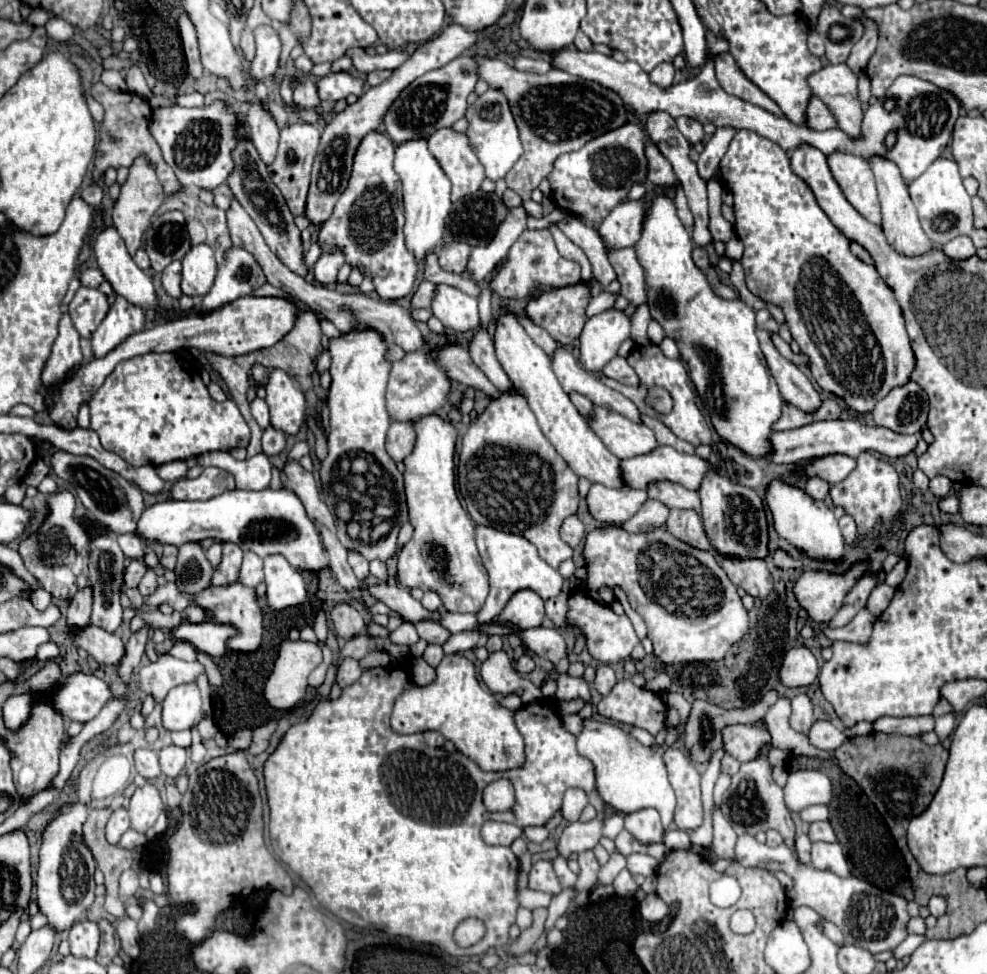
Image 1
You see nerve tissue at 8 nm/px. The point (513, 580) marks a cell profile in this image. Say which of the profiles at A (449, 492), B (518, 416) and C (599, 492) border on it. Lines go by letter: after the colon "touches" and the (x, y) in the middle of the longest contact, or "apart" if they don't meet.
A: touches (483, 567)
B: touches (525, 539)
C: apart

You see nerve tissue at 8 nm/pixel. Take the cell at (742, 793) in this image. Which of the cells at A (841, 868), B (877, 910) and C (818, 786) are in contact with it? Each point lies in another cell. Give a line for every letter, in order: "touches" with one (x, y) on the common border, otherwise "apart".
A: apart
B: touches (788, 845)
C: touches (785, 802)

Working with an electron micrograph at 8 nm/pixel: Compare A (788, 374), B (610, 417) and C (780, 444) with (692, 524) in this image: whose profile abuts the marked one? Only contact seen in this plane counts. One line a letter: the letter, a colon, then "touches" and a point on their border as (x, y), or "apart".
A: apart
B: apart
C: apart

